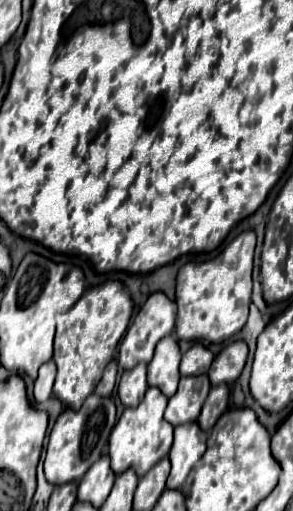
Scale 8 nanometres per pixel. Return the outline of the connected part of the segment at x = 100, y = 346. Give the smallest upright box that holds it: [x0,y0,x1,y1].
[54,281,132,411]

